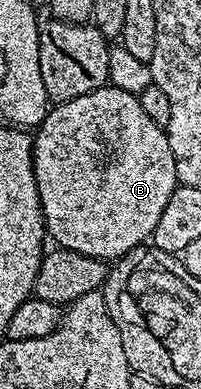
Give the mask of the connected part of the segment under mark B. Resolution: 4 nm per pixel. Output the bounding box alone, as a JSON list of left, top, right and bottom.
[31,83,177,263]

